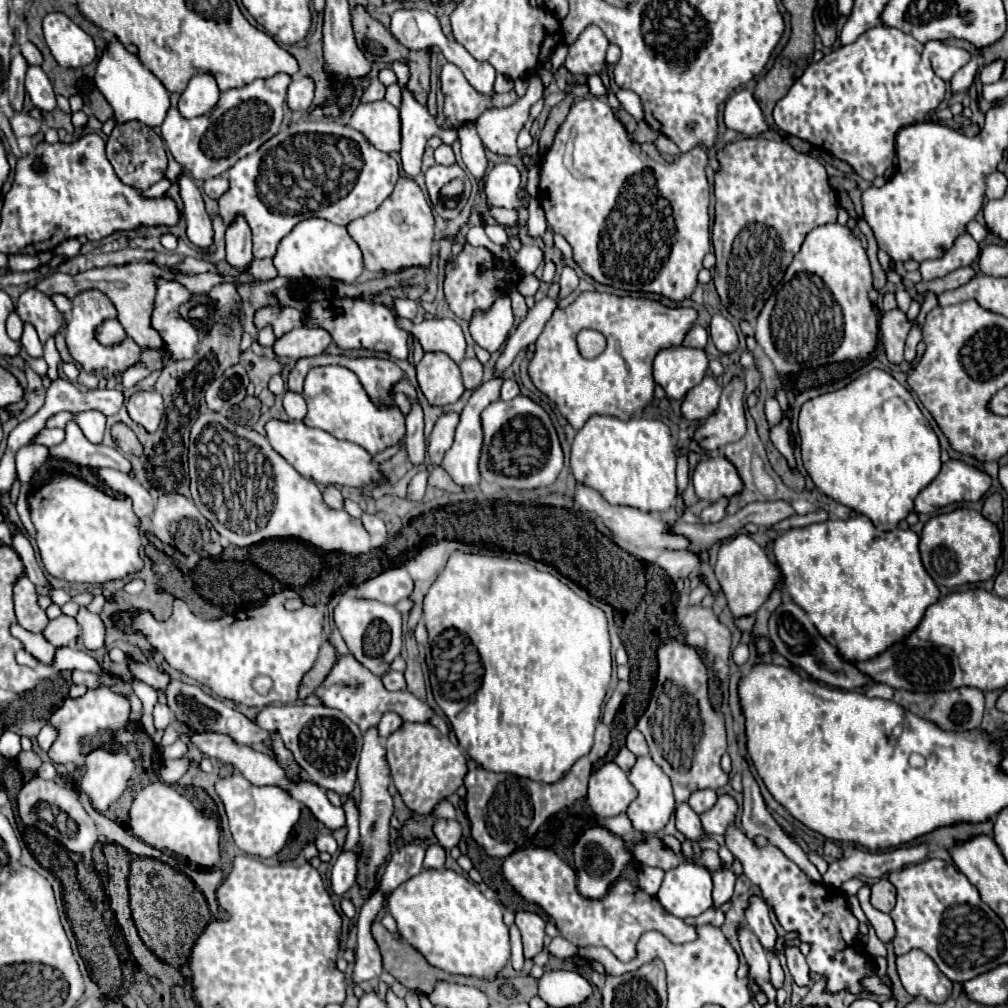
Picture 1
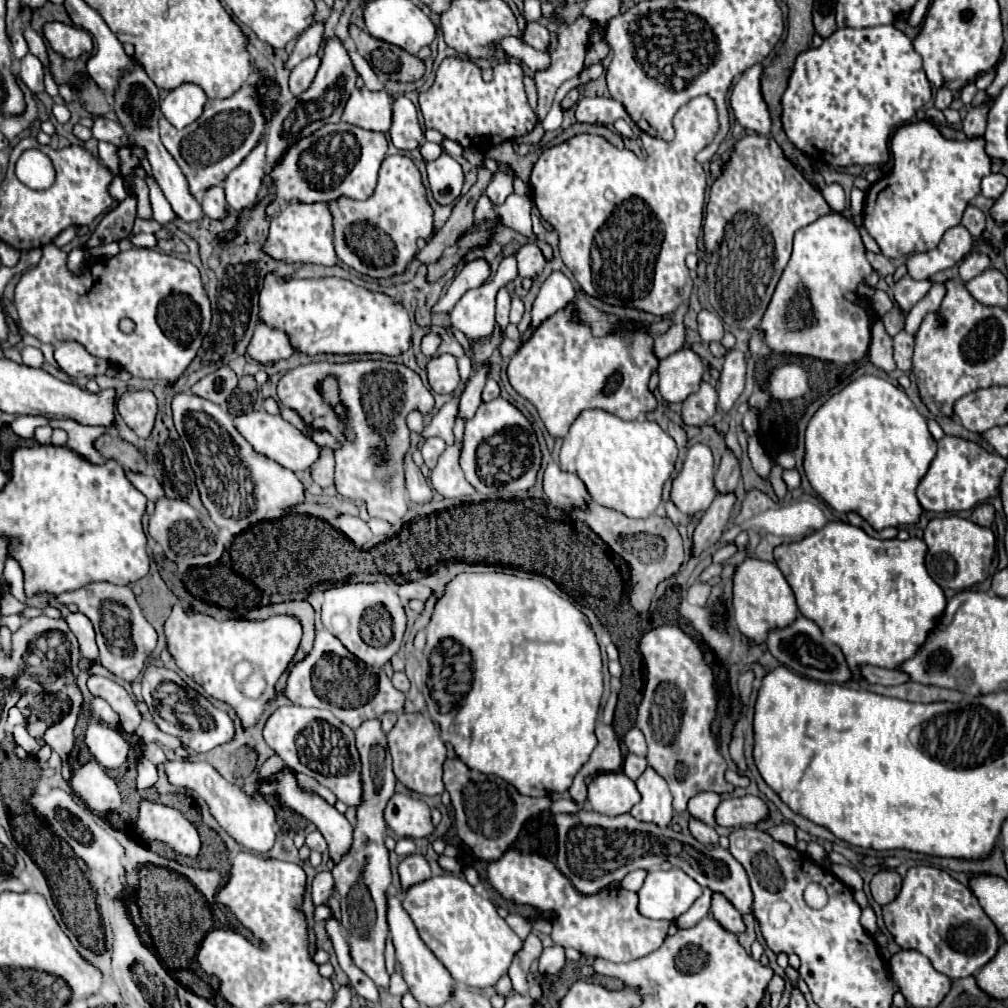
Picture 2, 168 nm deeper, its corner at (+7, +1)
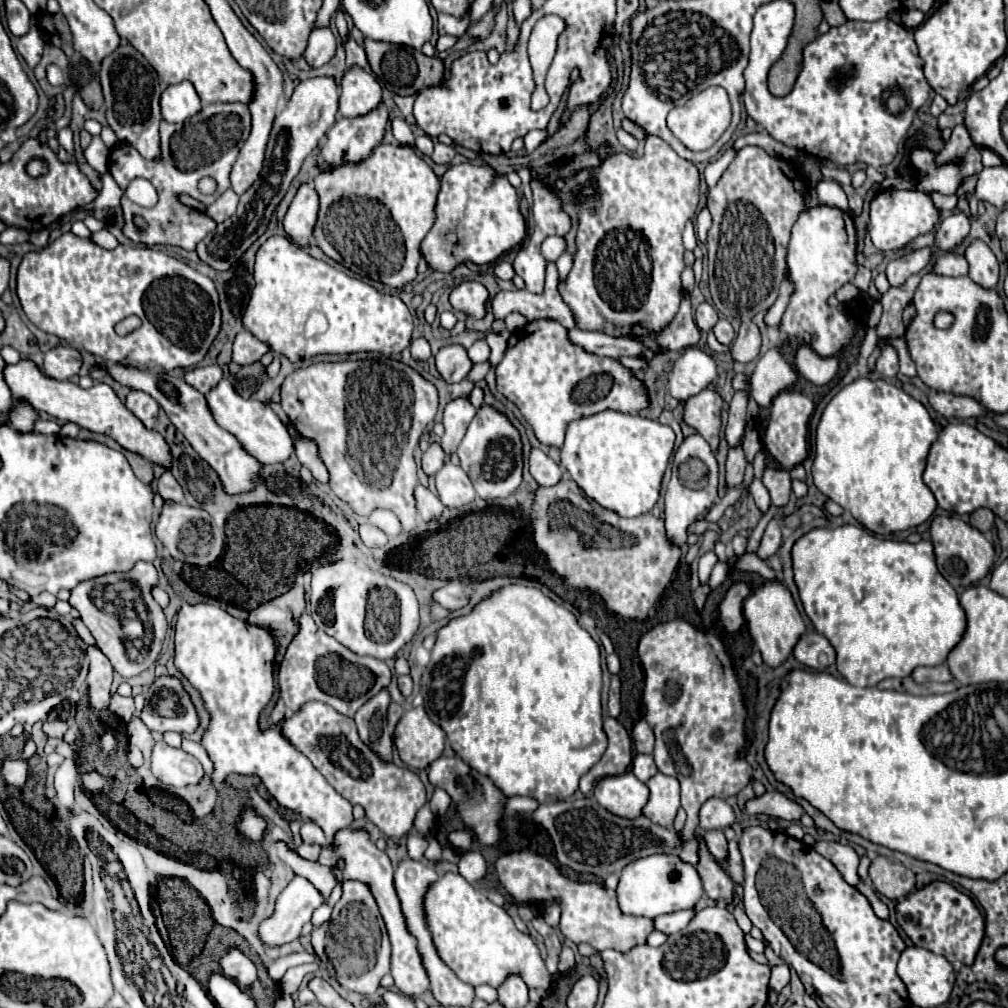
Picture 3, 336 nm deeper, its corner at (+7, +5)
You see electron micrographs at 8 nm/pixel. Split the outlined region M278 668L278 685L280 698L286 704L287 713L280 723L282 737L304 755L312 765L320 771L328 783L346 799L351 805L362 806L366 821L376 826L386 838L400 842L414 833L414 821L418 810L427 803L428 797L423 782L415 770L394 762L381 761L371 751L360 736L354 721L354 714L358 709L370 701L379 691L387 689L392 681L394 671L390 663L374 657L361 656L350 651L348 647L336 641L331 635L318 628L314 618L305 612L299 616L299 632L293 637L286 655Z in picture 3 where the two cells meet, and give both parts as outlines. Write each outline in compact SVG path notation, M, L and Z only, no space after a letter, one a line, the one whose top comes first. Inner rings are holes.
M305 612L299 616L299 632L293 637L278 668L280 698L287 712L296 712L310 701L321 701L346 717L354 718L358 709L379 691L387 689L394 671L390 663L374 657L361 656L318 628L314 618Z
M310 701L296 712L287 712L280 723L282 737L320 771L328 783L351 805L362 806L366 821L376 826L386 838L400 842L414 833L418 810L427 803L423 782L415 770L394 762L381 761L358 736L355 721L327 703Z

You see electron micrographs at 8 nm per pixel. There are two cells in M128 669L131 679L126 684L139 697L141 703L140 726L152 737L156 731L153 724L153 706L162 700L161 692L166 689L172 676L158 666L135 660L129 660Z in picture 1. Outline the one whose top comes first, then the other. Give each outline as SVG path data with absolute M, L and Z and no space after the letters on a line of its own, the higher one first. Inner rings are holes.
M129 660L128 669L131 680L149 684L149 686L160 690L160 692L166 689L166 685L172 679L171 675L161 670L158 666L143 664L140 661Z
M131 679L127 680L126 684L139 697L141 703L140 726L144 728L149 737L154 736L156 729L153 724L152 712L153 706L162 700L160 690L156 690L156 688L149 686L149 684Z

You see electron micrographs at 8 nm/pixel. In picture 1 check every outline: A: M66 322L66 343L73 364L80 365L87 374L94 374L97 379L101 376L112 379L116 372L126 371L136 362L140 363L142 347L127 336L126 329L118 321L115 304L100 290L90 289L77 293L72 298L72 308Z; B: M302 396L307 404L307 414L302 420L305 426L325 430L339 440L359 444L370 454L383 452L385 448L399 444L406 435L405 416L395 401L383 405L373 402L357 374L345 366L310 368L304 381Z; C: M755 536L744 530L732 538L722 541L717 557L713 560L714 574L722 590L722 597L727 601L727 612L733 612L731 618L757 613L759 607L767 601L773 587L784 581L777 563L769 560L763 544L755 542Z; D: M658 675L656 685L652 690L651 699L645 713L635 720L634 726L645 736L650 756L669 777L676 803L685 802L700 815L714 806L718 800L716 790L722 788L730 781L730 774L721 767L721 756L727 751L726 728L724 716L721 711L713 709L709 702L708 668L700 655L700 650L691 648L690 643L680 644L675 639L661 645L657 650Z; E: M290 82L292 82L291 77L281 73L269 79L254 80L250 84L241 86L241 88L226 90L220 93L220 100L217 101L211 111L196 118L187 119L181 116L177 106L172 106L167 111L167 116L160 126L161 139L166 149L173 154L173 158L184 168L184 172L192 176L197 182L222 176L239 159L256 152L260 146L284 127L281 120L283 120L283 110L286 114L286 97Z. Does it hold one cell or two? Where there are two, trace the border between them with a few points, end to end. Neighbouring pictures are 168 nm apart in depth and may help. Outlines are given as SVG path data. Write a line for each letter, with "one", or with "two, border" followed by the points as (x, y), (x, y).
A: two, border (117, 319), (107, 319), (97, 329), (96, 337), (104, 344), (114, 344), (127, 336)
B: one
C: one
D: two, border (715, 790), (706, 787), (697, 789), (686, 800)
E: one

